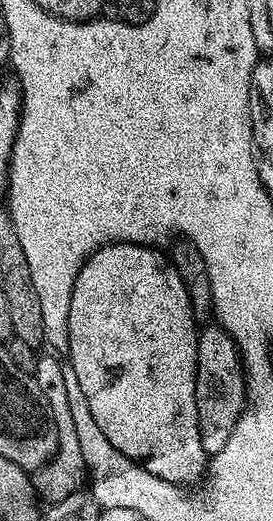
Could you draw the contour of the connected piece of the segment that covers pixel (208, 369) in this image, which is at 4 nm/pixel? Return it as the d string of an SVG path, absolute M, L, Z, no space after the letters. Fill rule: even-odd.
M217 324L203 325L198 336L198 367L196 368L196 412L200 420L200 444L204 444L204 452L213 456L228 444L228 436L232 436L232 428L236 428L236 420L240 420L242 409L246 403L246 371L242 368L242 356L239 354L232 336L226 329Z

